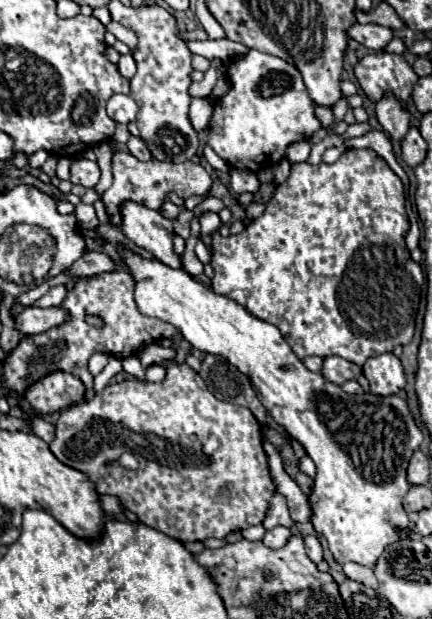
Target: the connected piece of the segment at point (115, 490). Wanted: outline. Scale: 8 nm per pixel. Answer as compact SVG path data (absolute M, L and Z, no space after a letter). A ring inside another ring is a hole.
M170 361L166 371L168 375L160 383L142 383L138 379L112 383L104 387L102 393L94 395L92 401L64 409L58 417L56 439L50 443L50 451L62 463L88 473L100 495L116 495L124 507L140 517L142 523L172 539L224 539L232 531L260 525L276 487L262 449L258 419L246 407L216 399L204 385L202 377L186 363ZM124 451L138 459L140 467L136 471L124 469L116 463Z

